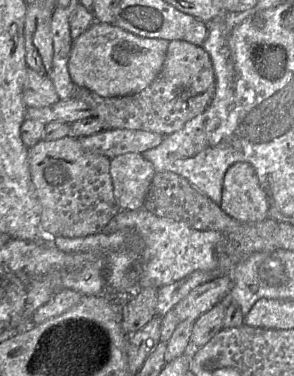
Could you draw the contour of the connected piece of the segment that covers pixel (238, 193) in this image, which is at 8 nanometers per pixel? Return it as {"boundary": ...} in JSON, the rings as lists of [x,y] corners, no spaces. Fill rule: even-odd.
{"boundary":[[[236,162],[228,168],[219,206],[244,224],[256,224],[268,218],[269,198],[250,163]]]}

